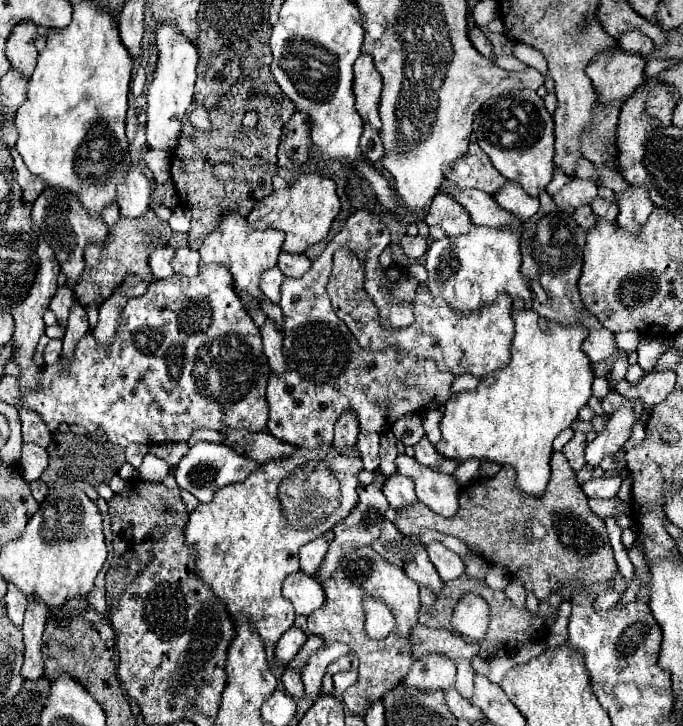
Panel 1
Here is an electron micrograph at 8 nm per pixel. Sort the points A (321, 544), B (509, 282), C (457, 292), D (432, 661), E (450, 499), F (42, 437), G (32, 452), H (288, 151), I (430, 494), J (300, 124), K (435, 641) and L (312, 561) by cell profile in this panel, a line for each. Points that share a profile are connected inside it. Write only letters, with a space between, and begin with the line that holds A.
A L
B C
D
E I
F
G
H J
K

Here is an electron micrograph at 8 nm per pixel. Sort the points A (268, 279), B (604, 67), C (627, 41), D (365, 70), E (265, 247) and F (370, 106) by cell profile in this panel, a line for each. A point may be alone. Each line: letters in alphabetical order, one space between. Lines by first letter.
A
B
C
D F
E

